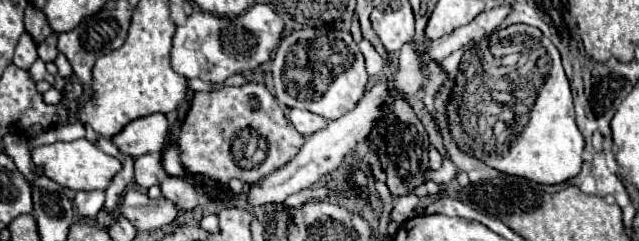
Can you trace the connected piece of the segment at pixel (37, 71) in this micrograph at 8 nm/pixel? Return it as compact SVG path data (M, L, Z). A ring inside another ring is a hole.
M37 59L37 61L33 63L33 67L29 67L29 75L31 75L31 79L37 81L37 83L39 83L39 81L48 81L52 86L55 84L55 77L47 73L45 63L43 63L41 59Z

